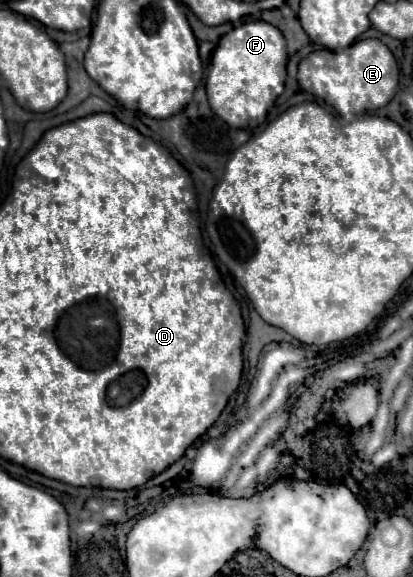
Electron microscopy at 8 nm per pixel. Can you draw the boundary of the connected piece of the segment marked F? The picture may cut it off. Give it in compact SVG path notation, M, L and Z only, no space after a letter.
M251 21L221 37L208 67L207 97L211 109L231 127L253 129L265 122L269 107L283 93L287 65L285 37L267 21Z

